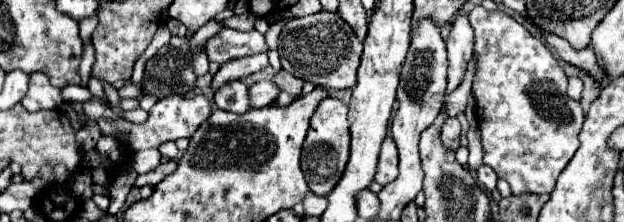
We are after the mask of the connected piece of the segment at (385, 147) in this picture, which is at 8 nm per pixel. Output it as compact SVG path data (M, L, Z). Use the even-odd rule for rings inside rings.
M388 136L382 142L382 152L378 158L378 170L374 180L380 186L386 186L392 180L396 180L396 176L398 176L398 152L396 152L396 144L392 144L392 138Z

